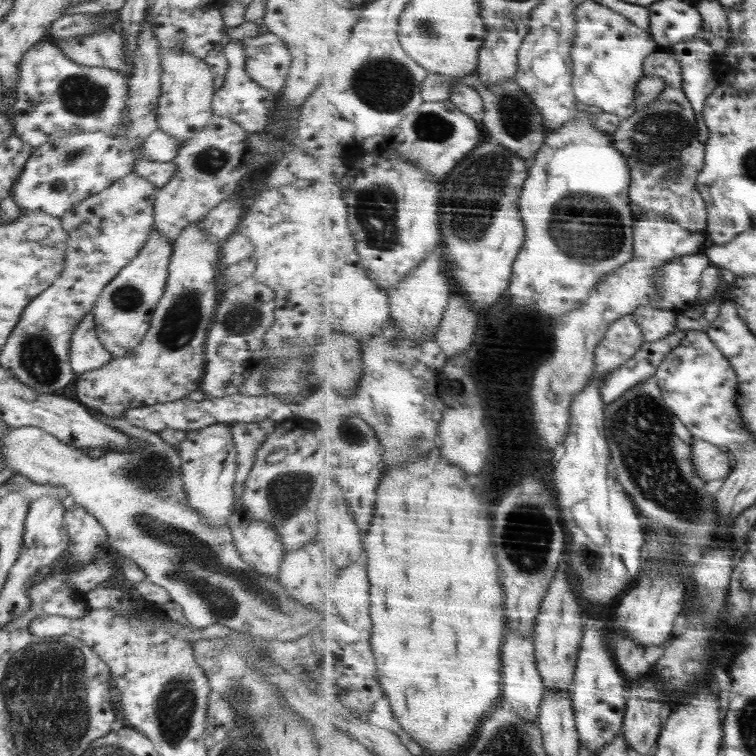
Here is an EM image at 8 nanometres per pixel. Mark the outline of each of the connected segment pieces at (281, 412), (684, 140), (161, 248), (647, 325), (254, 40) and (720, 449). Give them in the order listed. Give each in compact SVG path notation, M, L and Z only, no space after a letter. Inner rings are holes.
M238 392L222 398L205 398L200 401L192 401L184 397L177 401L158 403L152 406L142 405L140 408L124 411L122 414L130 424L157 433L168 428L193 431L214 423L231 425L236 422L254 423L262 420L282 422L290 418L293 413L293 407L276 398L276 395L246 396Z
M660 46L652 56L647 58L645 74L664 78L667 87L660 98L657 98L649 107L637 111L630 118L623 119L618 132L614 135L615 148L625 154L631 165L633 180L631 199L635 209L655 210L661 216L671 218L684 228L700 234L709 230L710 212L707 201L698 187L700 173L707 166L707 144L700 141L699 120L695 107L684 90L684 67L678 61L673 48L674 46ZM678 168L684 168L687 171L687 183L672 184L668 182L669 174Z
M155 228L151 229L148 240L140 252L120 269L120 273L101 290L94 308L91 310L96 325L98 340L114 357L132 352L144 338L149 327L151 314L163 295L168 267L172 256L173 243L161 236Z
M643 305L637 308L633 316L643 325L647 342L652 343L678 332L678 313L680 312Z
M270 32L264 35L250 33L241 44L245 50L248 77L271 93L280 95L294 59L285 44Z
M704 439L693 440L695 470L706 481L728 479L735 466L732 454L722 445Z

